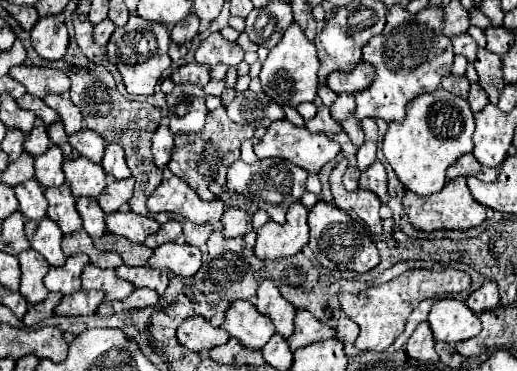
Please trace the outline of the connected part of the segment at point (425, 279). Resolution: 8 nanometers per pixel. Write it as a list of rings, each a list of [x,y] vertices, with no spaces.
[[[446,268],[442,272],[408,270],[386,284],[372,286],[372,288],[364,290],[360,296],[338,294],[338,298],[340,298],[342,310],[346,312],[346,316],[360,326],[360,334],[358,334],[354,346],[358,350],[382,352],[402,334],[406,318],[424,298],[436,298],[436,296],[448,294],[448,292],[462,292],[466,288],[470,288],[470,276],[466,272],[460,272],[460,270],[450,270],[450,268]]]

